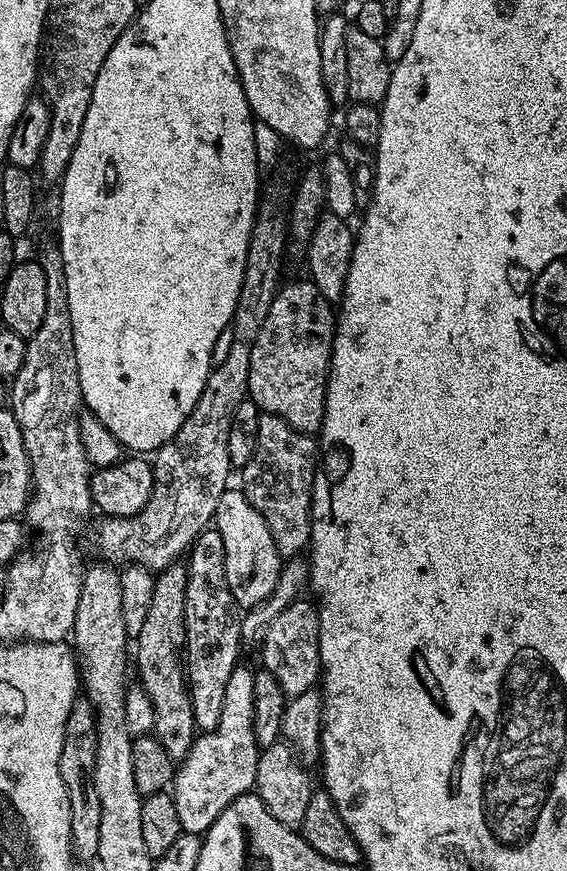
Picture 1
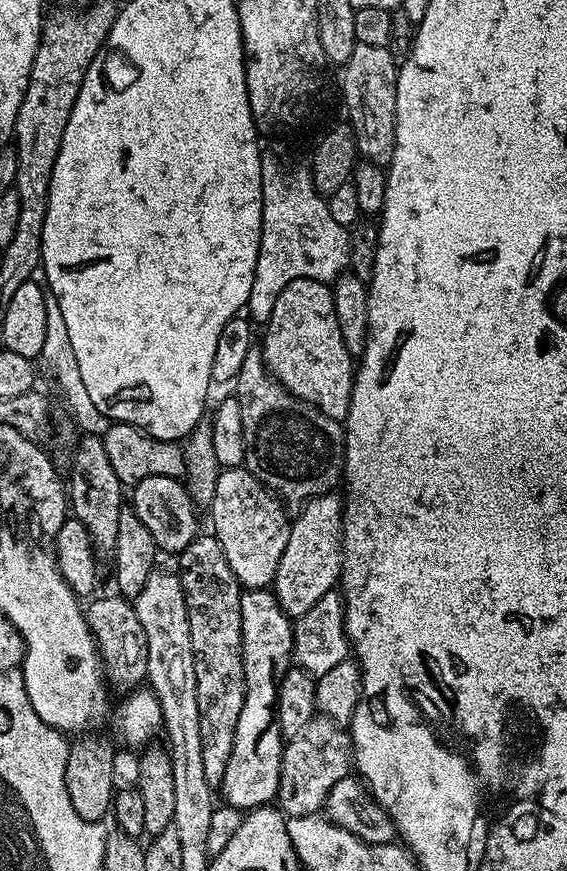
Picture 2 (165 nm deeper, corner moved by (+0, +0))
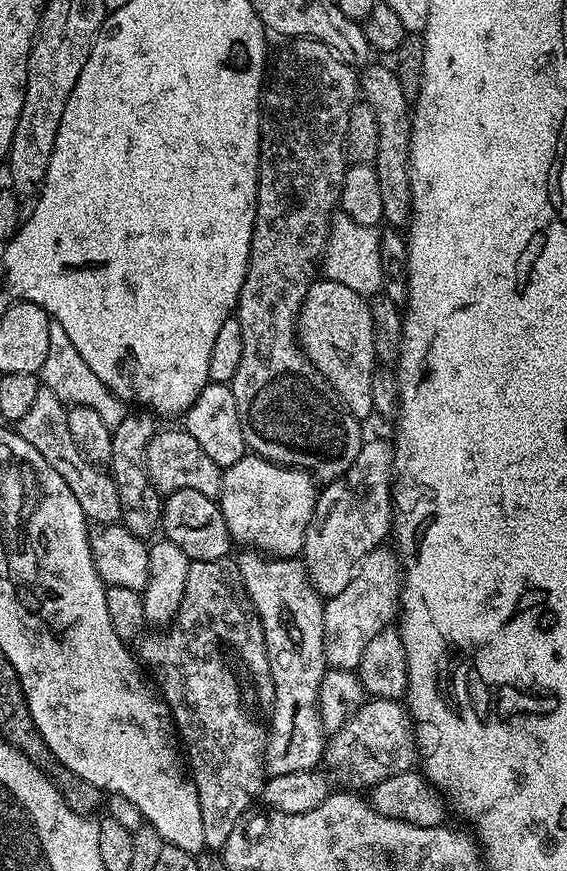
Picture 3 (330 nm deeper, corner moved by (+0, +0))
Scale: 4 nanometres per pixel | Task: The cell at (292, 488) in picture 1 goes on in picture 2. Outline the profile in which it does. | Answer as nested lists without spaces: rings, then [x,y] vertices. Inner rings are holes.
[[[253,346],[250,354],[246,354],[246,362],[242,362],[242,370],[238,370],[234,381],[234,395],[238,406],[242,406],[243,467],[254,474],[254,478],[258,478],[258,482],[273,496],[283,501],[289,509],[296,510],[309,500],[333,491],[337,487],[335,484],[341,483],[344,475],[343,423],[322,414],[322,410],[318,410],[313,404],[290,394],[290,390],[279,384],[268,371],[259,347]]]

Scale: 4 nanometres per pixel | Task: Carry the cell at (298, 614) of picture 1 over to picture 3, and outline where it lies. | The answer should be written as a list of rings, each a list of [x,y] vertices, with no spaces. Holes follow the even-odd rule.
[[[381,546],[366,554],[356,566],[355,574],[346,582],[342,594],[327,597],[324,604],[324,659],[332,670],[356,670],[360,659],[370,646],[370,638],[393,623],[398,612],[402,587],[402,566],[391,547]]]

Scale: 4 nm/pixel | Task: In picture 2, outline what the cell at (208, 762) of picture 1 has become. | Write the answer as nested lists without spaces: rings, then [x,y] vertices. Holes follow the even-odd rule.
[[[268,588],[241,591],[240,609],[246,698],[242,702],[242,714],[238,714],[230,762],[226,762],[226,774],[222,774],[218,792],[219,795],[220,792],[224,795],[223,803],[241,810],[251,810],[271,805],[278,794],[278,778],[286,741],[280,735],[280,727],[276,721],[276,686],[294,664],[293,621],[276,601],[276,593]]]

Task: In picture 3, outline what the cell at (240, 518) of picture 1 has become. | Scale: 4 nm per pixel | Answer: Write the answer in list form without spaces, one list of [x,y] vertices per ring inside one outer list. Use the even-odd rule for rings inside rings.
[[[246,454],[238,462],[234,462],[234,466],[223,469],[218,503],[233,541],[240,543],[241,540],[249,549],[259,550],[272,558],[296,558],[301,555],[304,537],[308,535],[310,525],[317,515],[317,495],[317,481],[309,473],[299,468],[271,464],[269,460],[263,460],[255,454]]]

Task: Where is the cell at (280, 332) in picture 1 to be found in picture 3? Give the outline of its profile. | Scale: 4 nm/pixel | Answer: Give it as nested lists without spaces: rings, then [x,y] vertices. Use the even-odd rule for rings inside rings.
[[[313,279],[304,305],[300,307],[296,331],[304,355],[324,375],[332,391],[340,397],[357,420],[367,421],[373,415],[371,380],[378,364],[376,331],[372,329],[369,301],[333,280]]]

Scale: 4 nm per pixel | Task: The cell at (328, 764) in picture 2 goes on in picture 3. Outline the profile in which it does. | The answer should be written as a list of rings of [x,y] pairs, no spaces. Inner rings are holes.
[[[369,699],[349,716],[341,728],[327,737],[323,767],[333,777],[336,775],[340,780],[348,780],[347,787],[352,790],[368,790],[386,778],[413,771],[416,736],[412,733],[411,722],[409,709],[400,700]]]

